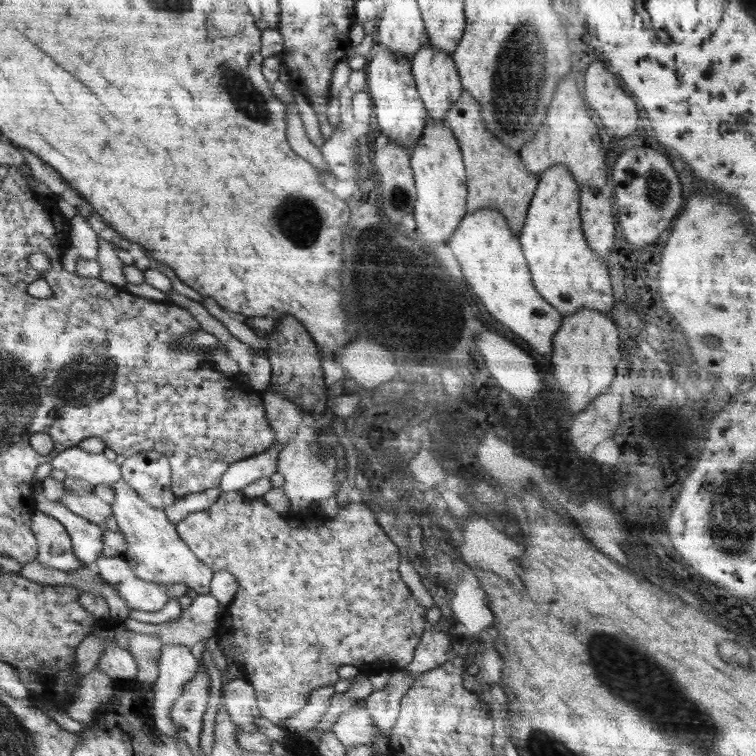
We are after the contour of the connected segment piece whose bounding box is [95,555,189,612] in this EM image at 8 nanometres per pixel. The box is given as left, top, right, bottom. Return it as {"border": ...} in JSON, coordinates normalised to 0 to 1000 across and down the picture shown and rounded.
{"border":[[[163,734],[126,741],[131,762],[168,796],[175,808],[210,810],[224,795],[247,786],[250,775],[192,769],[177,759]]]}

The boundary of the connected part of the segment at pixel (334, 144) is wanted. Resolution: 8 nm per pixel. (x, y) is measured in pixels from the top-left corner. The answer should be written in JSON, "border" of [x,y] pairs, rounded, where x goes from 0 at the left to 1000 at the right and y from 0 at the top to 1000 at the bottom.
{"border":[[[456,112],[450,120],[446,131],[450,139],[450,161],[440,172],[435,185],[430,185],[423,196],[429,214],[435,220],[437,228],[446,238],[472,238],[475,228],[468,217],[474,208],[474,188],[466,179],[463,169],[471,159],[466,148],[467,119]]]}

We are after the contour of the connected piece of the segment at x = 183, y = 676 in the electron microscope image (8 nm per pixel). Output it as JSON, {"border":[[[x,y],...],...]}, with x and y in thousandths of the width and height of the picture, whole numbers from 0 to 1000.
{"border":[[[212,853],[213,869],[208,878],[210,894],[204,902],[204,925],[201,927],[201,948],[206,967],[226,974],[238,975],[225,940],[231,926],[238,923],[243,907],[257,898],[263,886],[263,873],[246,854]]]}

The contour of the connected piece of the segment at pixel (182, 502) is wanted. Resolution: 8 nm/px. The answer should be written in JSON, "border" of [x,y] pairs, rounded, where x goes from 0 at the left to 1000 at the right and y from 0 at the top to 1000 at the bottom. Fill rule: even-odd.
{"border":[[[286,644],[271,648],[270,651],[247,653],[241,659],[228,663],[225,668],[216,672],[216,676],[220,679],[222,688],[234,694],[251,679],[275,675],[288,661],[292,652],[292,648]]]}

